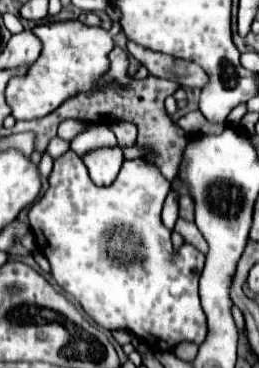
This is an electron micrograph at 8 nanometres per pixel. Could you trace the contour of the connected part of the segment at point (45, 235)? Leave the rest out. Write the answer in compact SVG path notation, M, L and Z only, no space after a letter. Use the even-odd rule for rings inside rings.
M66 151L64 155L54 159L54 169L48 177L48 183L48 191L28 211L30 229L36 235L38 249L52 265L54 281L82 305L86 315L90 315L100 327L108 331L132 331L156 351L172 351L182 341L202 345L202 341L206 341L208 337L208 323L198 297L198 279L204 267L204 255L187 243L174 249L170 241L172 231L166 229L160 219L162 203L170 191L170 181L160 173L158 165L148 159L124 159L116 181L108 187L98 187L88 177L82 159L74 151ZM118 227L142 241L144 257L140 263L114 265L108 259L104 249L104 235L116 231Z

